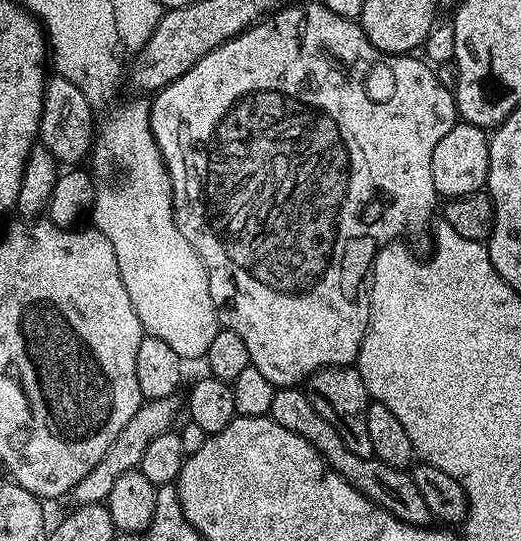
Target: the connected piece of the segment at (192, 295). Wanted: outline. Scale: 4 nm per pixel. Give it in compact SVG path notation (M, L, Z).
M135 115L135 119L119 119L118 122L102 120L101 126L97 131L97 138L93 143L93 159L95 155L95 171L93 170L93 182L95 185L95 194L93 196L93 212L95 211L94 226L106 237L113 245L113 253L117 257L119 272L123 278L125 289L129 293L129 301L133 309L138 313L139 320L143 322L144 332L148 336L165 341L173 353L177 353L179 358L184 361L190 361L198 357L206 356L209 345L213 337L221 330L221 324L215 314L215 306L209 293L209 281L207 280L207 270L203 268L202 261L199 260L199 254L185 241L185 237L177 229L175 224L175 213L171 206L171 175L167 171L167 165L163 161L163 152L159 150L159 143L151 131L150 118L144 115Z

